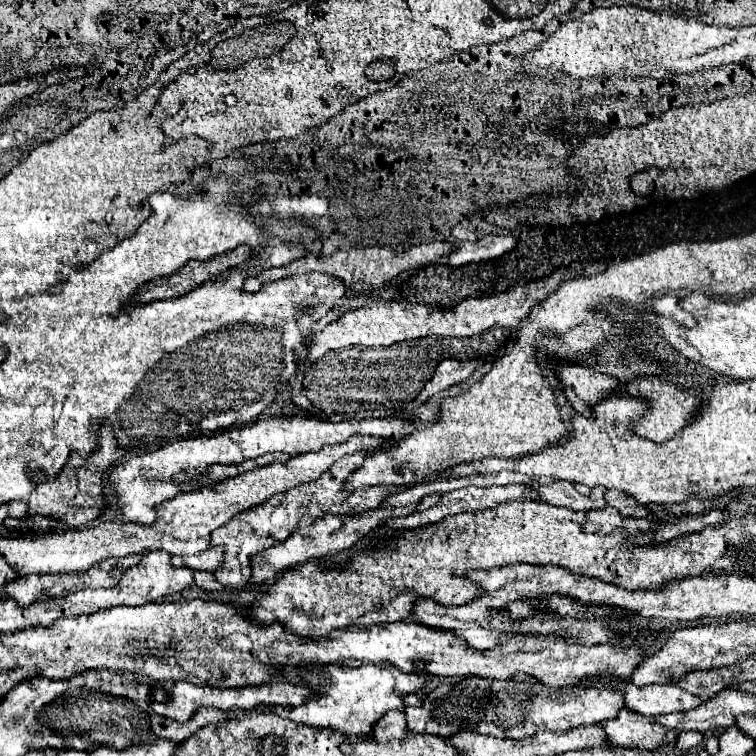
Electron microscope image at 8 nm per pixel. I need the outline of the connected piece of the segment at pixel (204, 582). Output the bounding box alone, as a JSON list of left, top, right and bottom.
[193,571,223,591]

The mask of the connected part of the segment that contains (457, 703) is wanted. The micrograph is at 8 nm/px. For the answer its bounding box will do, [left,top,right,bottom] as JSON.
[407,677,491,735]

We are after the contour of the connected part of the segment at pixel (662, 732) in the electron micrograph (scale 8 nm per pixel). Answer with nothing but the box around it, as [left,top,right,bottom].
[603,709,677,751]

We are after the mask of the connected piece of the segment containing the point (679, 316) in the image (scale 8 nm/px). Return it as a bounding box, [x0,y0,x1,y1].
[653,293,695,327]

